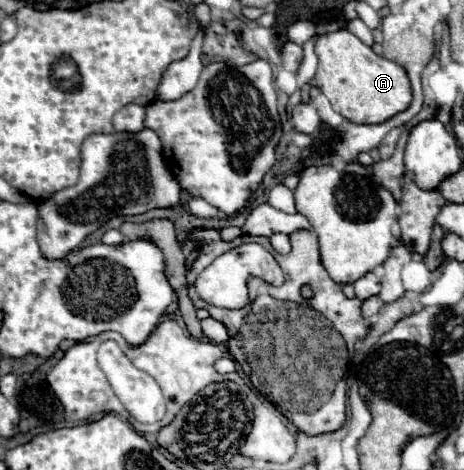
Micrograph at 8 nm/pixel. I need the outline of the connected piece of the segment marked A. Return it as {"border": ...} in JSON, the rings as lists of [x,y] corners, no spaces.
{"border":[[[349,30],[321,34],[315,42],[319,56],[313,84],[329,98],[335,112],[355,124],[381,124],[411,104],[411,86],[403,66],[377,56]]]}

